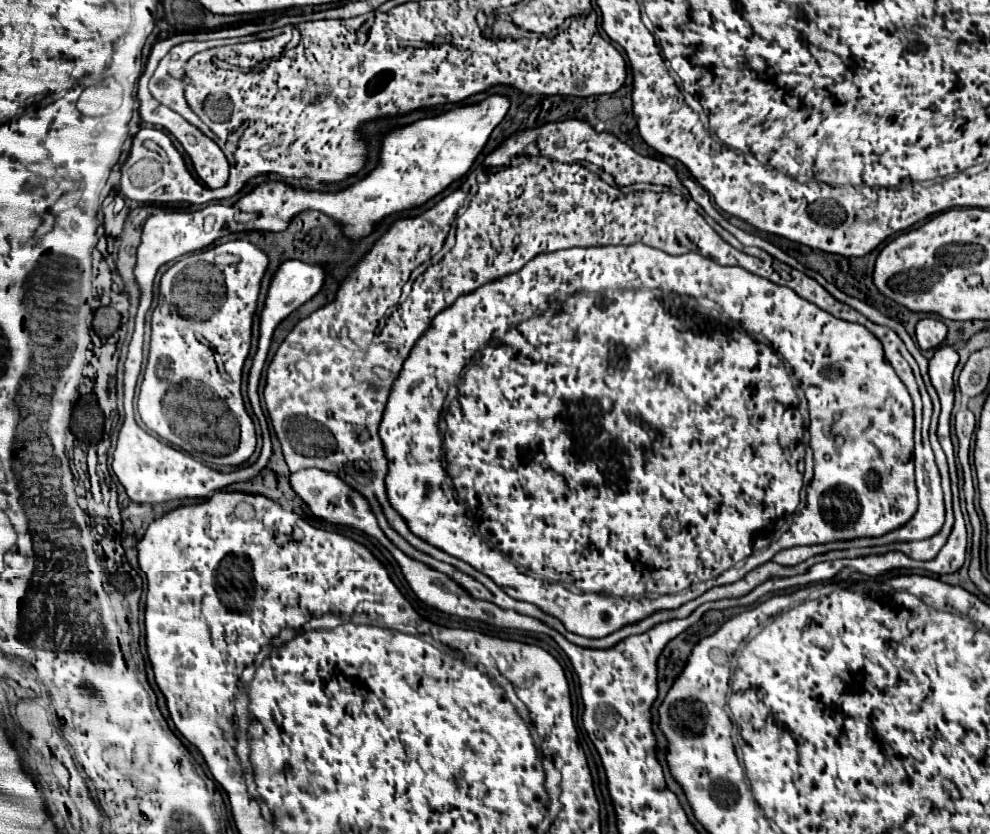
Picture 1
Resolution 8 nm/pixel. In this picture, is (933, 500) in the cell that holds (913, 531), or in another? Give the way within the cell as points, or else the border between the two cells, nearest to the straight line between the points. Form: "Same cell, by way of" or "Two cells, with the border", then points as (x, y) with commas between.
Same cell, by way of (915, 533), (931, 522)

